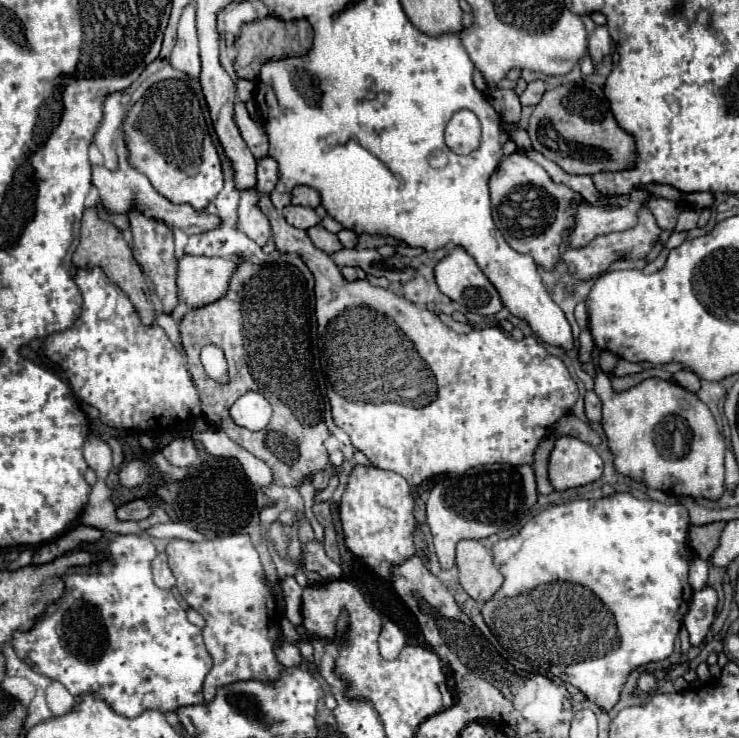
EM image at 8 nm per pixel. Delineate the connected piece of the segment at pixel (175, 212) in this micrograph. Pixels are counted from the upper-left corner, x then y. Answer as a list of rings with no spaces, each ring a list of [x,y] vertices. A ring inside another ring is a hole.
[[[119,134],[117,158],[119,158],[117,170],[107,170],[105,166],[93,166],[93,184],[99,190],[99,198],[105,210],[115,214],[129,214],[131,210],[139,210],[143,216],[161,220],[169,228],[179,228],[187,234],[199,234],[203,230],[211,230],[211,226],[219,226],[219,218],[211,218],[211,214],[205,214],[205,212],[195,212],[187,204],[173,204],[167,198],[163,198],[159,192],[155,192],[151,182],[143,174],[139,174],[135,168],[129,166],[123,134]]]

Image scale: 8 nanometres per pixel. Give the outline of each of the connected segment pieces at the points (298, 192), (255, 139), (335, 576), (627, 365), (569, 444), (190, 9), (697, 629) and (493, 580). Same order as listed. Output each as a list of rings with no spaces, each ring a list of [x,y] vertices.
[[[297,186],[293,190],[293,198],[291,204],[299,204],[299,206],[309,206],[309,208],[317,208],[321,204],[319,192],[309,188],[309,186]]]
[[[237,102],[235,104],[235,124],[247,144],[247,148],[251,150],[251,154],[261,160],[263,156],[267,156],[267,150],[269,150],[269,140],[265,136],[265,130],[259,122],[253,122],[249,118],[249,112],[247,112],[247,106],[245,102]]]
[[[305,516],[301,518],[299,538],[303,542],[303,552],[305,552],[305,570],[319,574],[325,580],[339,580],[341,578],[341,566],[335,564],[331,558],[327,558],[323,546],[315,540],[313,528],[309,526]]]
[[[619,360],[617,368],[615,368],[615,376],[627,376],[627,374],[635,374],[635,372],[641,372],[641,364],[635,364],[635,362],[627,362],[627,360]]]
[[[563,436],[555,442],[549,458],[549,480],[557,492],[579,488],[601,478],[603,460],[593,446]]]
[[[189,4],[181,16],[177,44],[171,52],[171,66],[185,72],[193,80],[199,80],[201,62],[199,62],[197,32],[195,32],[195,4]]]
[[[707,586],[693,594],[693,602],[683,620],[683,626],[689,632],[691,646],[699,646],[705,640],[715,618],[715,606],[717,606],[717,592],[713,588]]]
[[[461,540],[457,544],[457,568],[459,584],[475,600],[489,600],[503,584],[491,552],[477,540]]]

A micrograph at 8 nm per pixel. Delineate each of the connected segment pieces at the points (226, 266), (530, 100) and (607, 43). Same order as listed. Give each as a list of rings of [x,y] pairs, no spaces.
[[[183,256],[179,260],[177,286],[179,294],[189,308],[201,308],[217,302],[229,290],[231,274],[237,270],[239,260],[233,258],[207,258]]]
[[[529,82],[525,92],[519,96],[519,100],[521,100],[523,106],[535,106],[535,104],[539,104],[543,92],[545,92],[545,84],[543,82]]]
[[[599,26],[591,36],[589,36],[589,56],[595,66],[601,64],[601,60],[611,52],[611,38],[605,26]]]

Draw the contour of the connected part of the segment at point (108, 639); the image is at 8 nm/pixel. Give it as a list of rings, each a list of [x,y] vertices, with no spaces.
[[[119,536],[115,538],[113,542],[101,542],[97,546],[97,550],[107,550],[109,552],[109,560],[107,562],[101,562],[97,566],[97,574],[67,574],[65,576],[65,594],[63,598],[59,598],[55,604],[47,606],[47,612],[45,616],[35,624],[33,630],[29,632],[15,632],[13,640],[11,640],[11,646],[15,648],[17,656],[27,662],[29,666],[33,666],[39,674],[51,678],[51,680],[57,680],[61,682],[73,696],[85,696],[85,694],[95,694],[99,696],[101,700],[105,700],[117,714],[121,716],[127,716],[127,718],[135,718],[139,714],[143,714],[145,710],[159,710],[159,712],[177,712],[181,706],[193,706],[193,704],[201,704],[203,702],[203,694],[201,694],[201,686],[203,686],[203,680],[205,676],[209,674],[211,666],[213,666],[213,660],[203,644],[203,636],[201,636],[201,628],[193,626],[189,620],[187,620],[187,614],[185,610],[179,606],[179,602],[175,600],[175,596],[171,594],[171,590],[163,590],[159,588],[155,582],[153,582],[153,576],[151,576],[151,560],[157,556],[157,550],[153,546],[151,540],[147,538],[141,538],[141,536]]]

